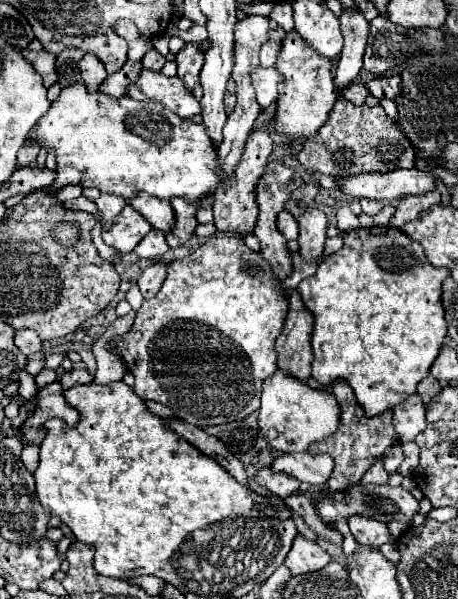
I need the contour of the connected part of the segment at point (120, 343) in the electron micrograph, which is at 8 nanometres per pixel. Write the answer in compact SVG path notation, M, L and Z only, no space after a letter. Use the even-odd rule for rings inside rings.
M214 235L190 255L172 261L166 281L154 297L144 299L132 329L110 341L110 351L120 355L136 377L136 395L170 407L178 419L200 429L240 421L260 409L262 383L278 369L274 341L288 313L288 301L274 283L270 265L250 251L242 237Z

